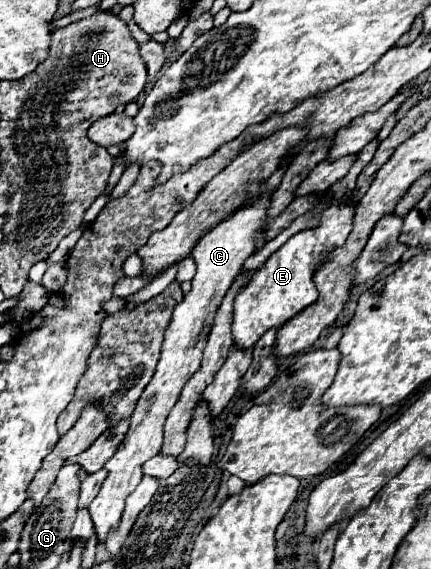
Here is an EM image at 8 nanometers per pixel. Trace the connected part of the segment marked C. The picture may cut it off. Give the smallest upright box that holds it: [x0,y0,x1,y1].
[88,191,272,543]

